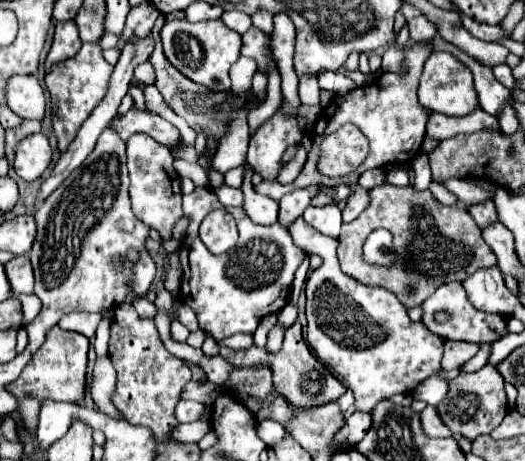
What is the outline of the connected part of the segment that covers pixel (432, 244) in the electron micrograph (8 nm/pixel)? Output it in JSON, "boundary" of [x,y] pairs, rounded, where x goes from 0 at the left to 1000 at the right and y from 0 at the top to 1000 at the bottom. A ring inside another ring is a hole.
{"boundary":[[[730,399],[722,408],[710,408],[703,425],[703,451],[691,456],[680,477],[653,486],[642,560],[657,594],[699,620],[737,625],[760,646],[771,668],[802,664],[840,616],[886,607],[916,581],[947,577],[947,560],[939,542],[924,529],[916,495],[901,482],[886,451],[844,451],[844,443],[832,438],[825,421],[817,421],[817,412],[794,416],[783,403],[756,408],[745,399]],[[718,495],[737,495],[752,516],[752,542],[760,551],[760,564],[749,586],[726,586],[695,577],[695,568],[688,568],[691,525]],[[771,620],[794,620],[794,629],[787,629],[787,638],[771,638]]]}

